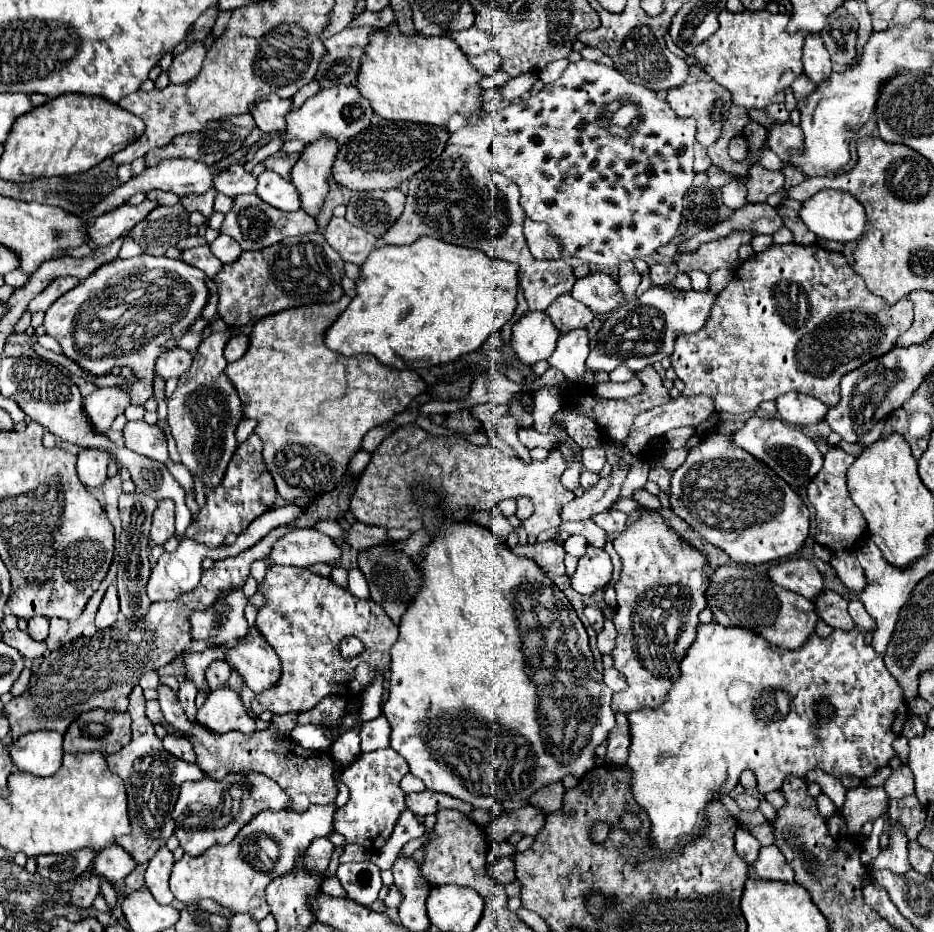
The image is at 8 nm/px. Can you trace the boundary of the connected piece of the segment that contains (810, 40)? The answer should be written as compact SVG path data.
M816 34L806 36L802 64L804 64L804 74L814 82L814 86L820 86L822 82L826 82L830 78L832 60L830 60L830 54L824 48L824 42L820 36L816 36Z

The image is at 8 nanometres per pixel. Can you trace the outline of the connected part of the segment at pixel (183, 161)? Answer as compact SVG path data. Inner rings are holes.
M254 144L248 146L248 148L240 148L240 150L236 150L234 154L230 154L228 158L224 158L224 160L220 160L220 162L216 162L216 164L206 164L206 162L188 160L188 158L168 158L168 160L162 160L162 162L158 162L156 166L146 168L144 172L132 176L126 184L122 184L122 186L118 186L116 190L112 190L112 192L110 192L102 202L98 202L92 210L82 212L82 214L80 214L80 222L86 222L86 226L92 224L98 216L102 216L102 214L106 214L106 212L110 212L110 210L122 206L122 204L124 204L130 196L134 196L136 192L148 194L150 190L164 190L164 192L174 192L174 194L178 194L180 198L184 198L184 196L188 196L188 194L204 194L204 192L208 192L208 190L214 188L214 176L216 176L216 174L220 174L220 172L224 172L226 168L230 168L232 164L236 164L236 162L238 162L242 156L246 156L252 148L254 148Z

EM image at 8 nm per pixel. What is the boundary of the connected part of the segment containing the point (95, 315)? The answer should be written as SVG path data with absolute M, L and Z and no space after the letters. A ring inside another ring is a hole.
M140 254L128 260L116 258L94 270L86 280L82 280L76 288L62 294L50 306L42 326L48 336L58 340L62 352L90 374L102 376L108 374L114 366L130 366L134 374L140 378L140 382L128 388L132 404L144 404L148 398L152 398L156 354L162 354L164 350L176 346L176 340L200 316L200 310L204 308L206 300L208 300L208 290L204 286L204 272L196 270L194 266L188 266L182 260Z

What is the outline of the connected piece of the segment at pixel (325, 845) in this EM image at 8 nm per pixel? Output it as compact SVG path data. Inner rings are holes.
M316 838L304 854L304 870L310 874L324 876L332 850L334 850L334 844L328 838Z

